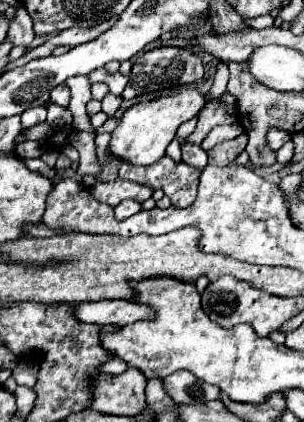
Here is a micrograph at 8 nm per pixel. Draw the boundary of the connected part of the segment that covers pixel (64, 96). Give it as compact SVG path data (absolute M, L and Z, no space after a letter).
M60 84L60 86L56 86L56 88L50 92L50 102L52 102L52 104L68 106L68 100L70 100L70 90L68 90L66 84Z

